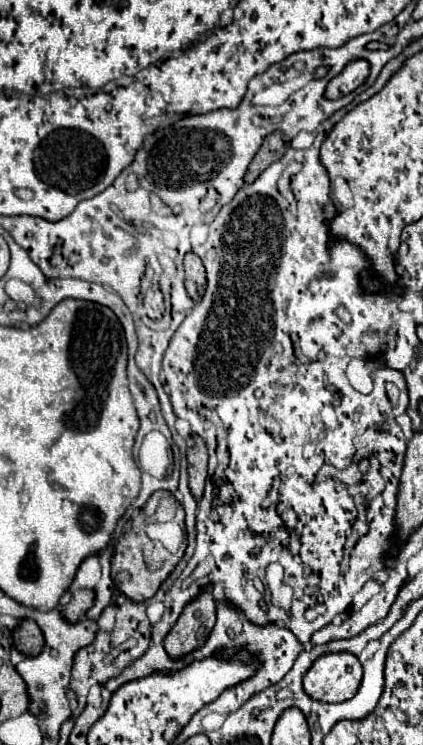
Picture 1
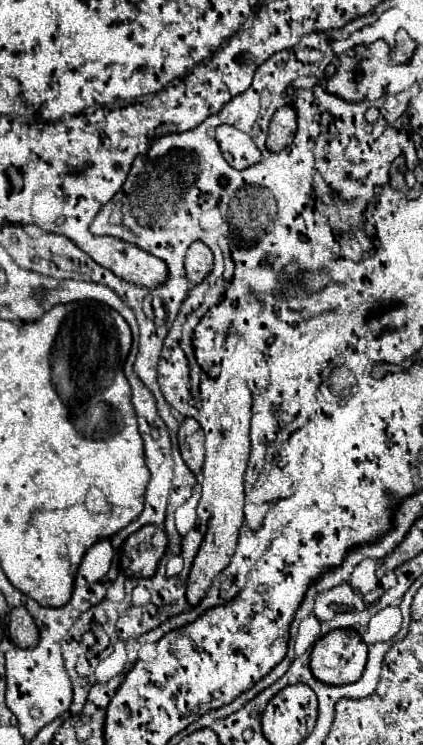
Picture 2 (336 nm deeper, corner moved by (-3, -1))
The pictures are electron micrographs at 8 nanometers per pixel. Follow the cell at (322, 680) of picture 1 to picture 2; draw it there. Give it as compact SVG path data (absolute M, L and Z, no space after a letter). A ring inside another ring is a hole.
M348 630L324 634L310 652L312 674L324 684L350 684L360 680L366 668L366 644Z

